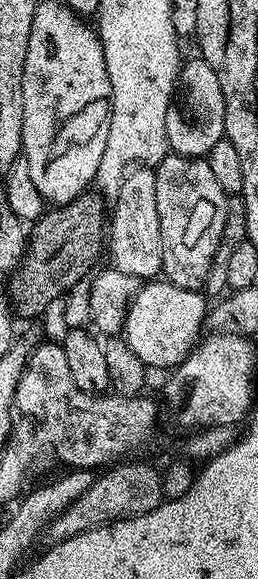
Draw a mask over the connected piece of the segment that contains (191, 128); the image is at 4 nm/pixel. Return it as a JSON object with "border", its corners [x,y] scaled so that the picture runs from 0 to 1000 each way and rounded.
{"border":[[[752,95],[733,105],[713,104],[698,117],[702,147],[717,150],[709,171],[717,185],[694,178],[667,181],[643,195],[643,237],[667,263],[690,269],[798,269],[829,247],[868,238],[868,166],[841,126],[779,95]]]}

